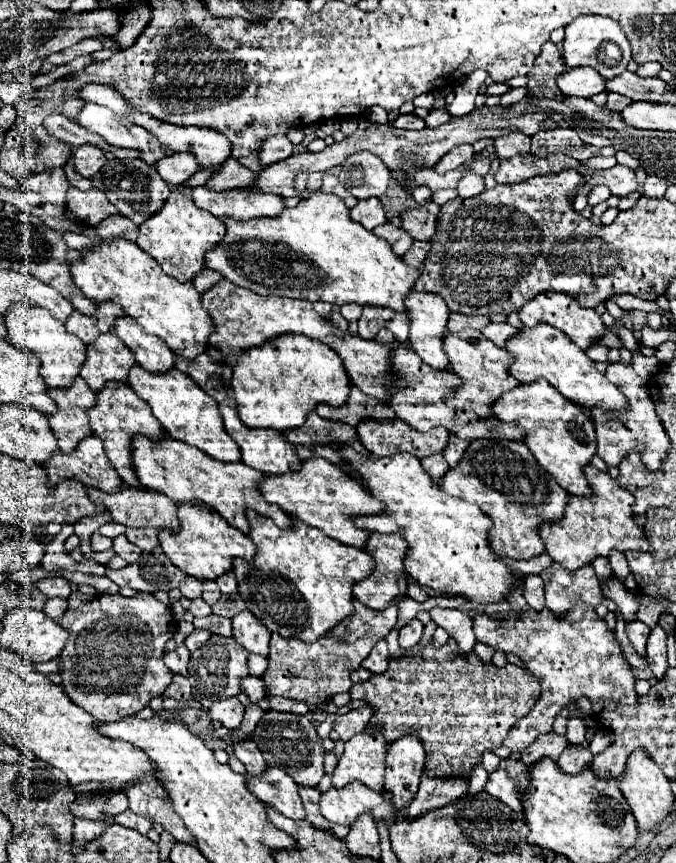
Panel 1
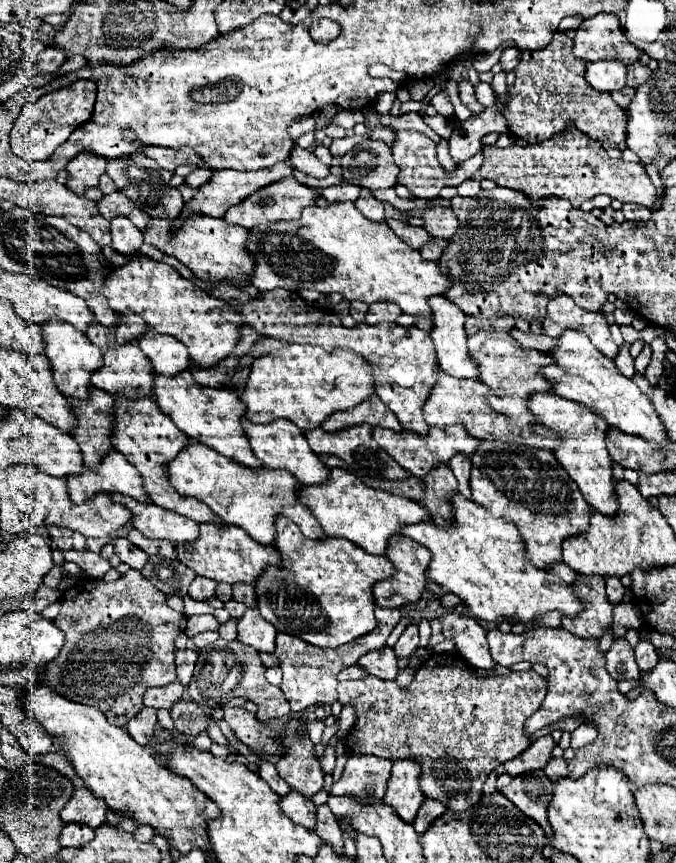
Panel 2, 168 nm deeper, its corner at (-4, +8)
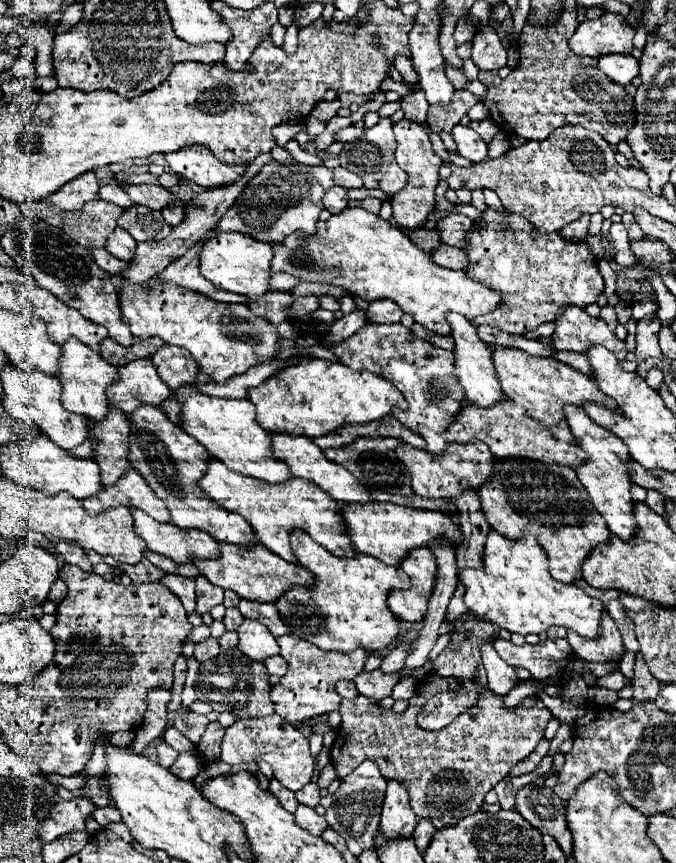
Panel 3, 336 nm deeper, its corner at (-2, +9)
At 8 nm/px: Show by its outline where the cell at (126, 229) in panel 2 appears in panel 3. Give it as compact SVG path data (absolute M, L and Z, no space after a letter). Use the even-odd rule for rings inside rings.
M116 227L116 229L112 231L112 235L108 237L106 249L108 249L108 253L112 253L112 255L118 257L118 259L122 259L122 261L130 261L130 259L134 257L136 239L134 239L128 231Z

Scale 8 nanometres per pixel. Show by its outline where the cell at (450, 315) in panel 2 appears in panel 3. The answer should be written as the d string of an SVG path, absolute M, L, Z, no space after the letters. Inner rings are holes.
M446 313L446 321L452 327L452 339L454 339L454 377L458 379L458 383L462 385L466 399L480 405L480 407L488 407L494 405L498 401L504 399L504 395L500 395L500 383L492 365L492 353L488 353L488 345L482 343L476 337L476 327L470 325L470 321L460 315L460 313Z

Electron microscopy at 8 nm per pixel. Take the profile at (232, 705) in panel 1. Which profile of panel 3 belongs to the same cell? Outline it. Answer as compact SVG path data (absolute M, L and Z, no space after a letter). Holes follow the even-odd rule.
M280 715L234 721L226 729L220 759L230 765L236 765L242 761L264 759L266 763L272 765L274 777L290 791L302 789L312 779L312 771L314 771L314 759L310 755L308 737L300 729L294 729L294 725L284 721Z

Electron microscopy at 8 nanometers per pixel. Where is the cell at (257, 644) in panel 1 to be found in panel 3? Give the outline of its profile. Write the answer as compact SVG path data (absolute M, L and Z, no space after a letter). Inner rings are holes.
M244 619L244 623L236 631L240 637L238 649L256 661L264 661L280 651L276 637L254 619Z

